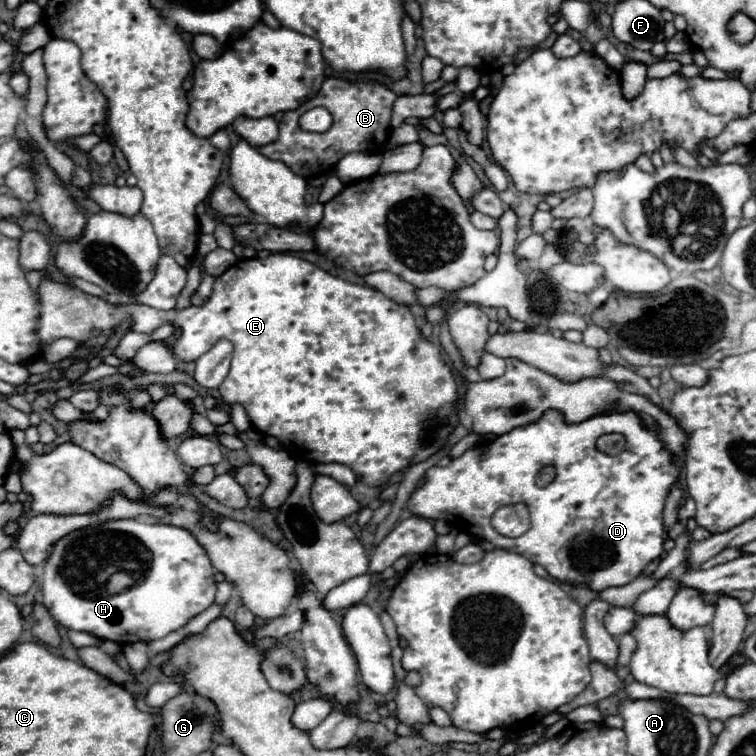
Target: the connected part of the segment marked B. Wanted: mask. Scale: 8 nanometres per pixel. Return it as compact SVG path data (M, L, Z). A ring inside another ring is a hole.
M327 78L319 90L319 94L299 108L287 112L279 122L279 138L271 144L265 144L259 148L259 152L271 160L283 160L295 174L311 180L319 176L331 174L335 170L337 162L351 154L351 152L367 152L367 154L381 154L385 152L387 138L391 132L389 120L391 120L391 106L395 102L397 94L389 90L385 84L375 80L361 80L361 82L349 82L345 78ZM323 106L331 112L333 124L327 132L315 134L305 132L299 128L299 118L307 110Z

